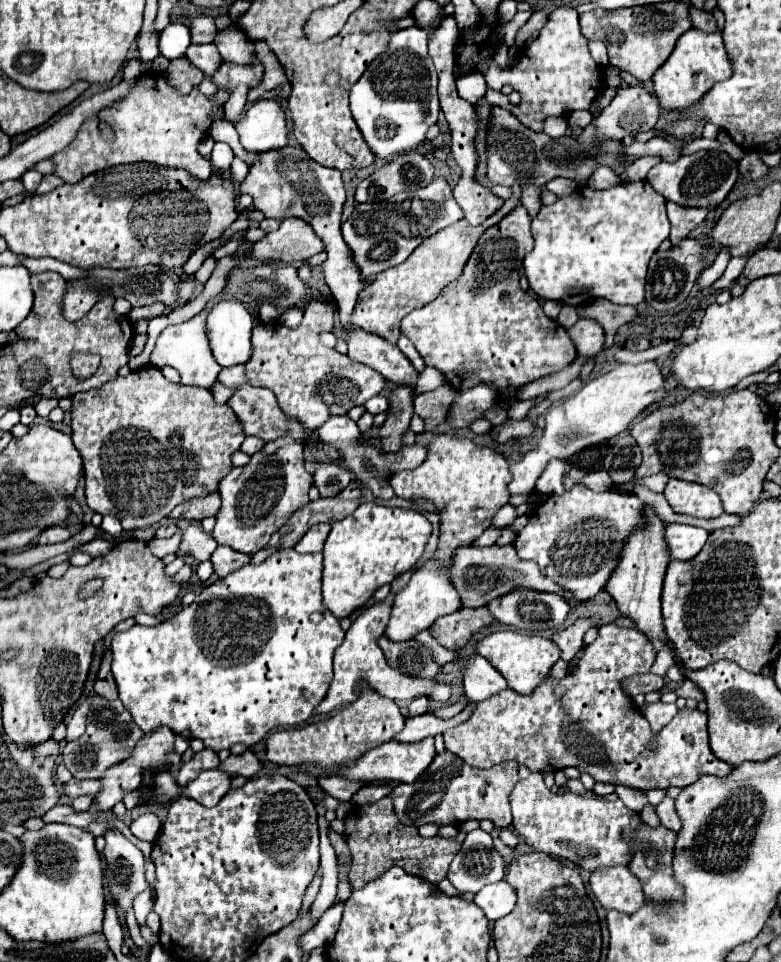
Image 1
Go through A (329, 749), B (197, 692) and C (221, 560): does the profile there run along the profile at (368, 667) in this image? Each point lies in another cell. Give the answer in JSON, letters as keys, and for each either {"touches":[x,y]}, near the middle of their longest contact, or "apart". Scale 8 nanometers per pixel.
{"A":{"touches":[373,688]},"B":{"touches":[332,675]},"C":"apart"}

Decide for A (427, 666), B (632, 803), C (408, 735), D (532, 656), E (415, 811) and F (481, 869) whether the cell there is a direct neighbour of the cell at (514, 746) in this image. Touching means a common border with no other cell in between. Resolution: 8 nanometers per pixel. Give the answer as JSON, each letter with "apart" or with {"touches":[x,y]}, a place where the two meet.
{"A":"apart","B":{"touches":[629,786]},"C":{"touches":[460,722]},"D":{"touches":[531,691]},"E":{"touches":[476,766]},"F":"apart"}

